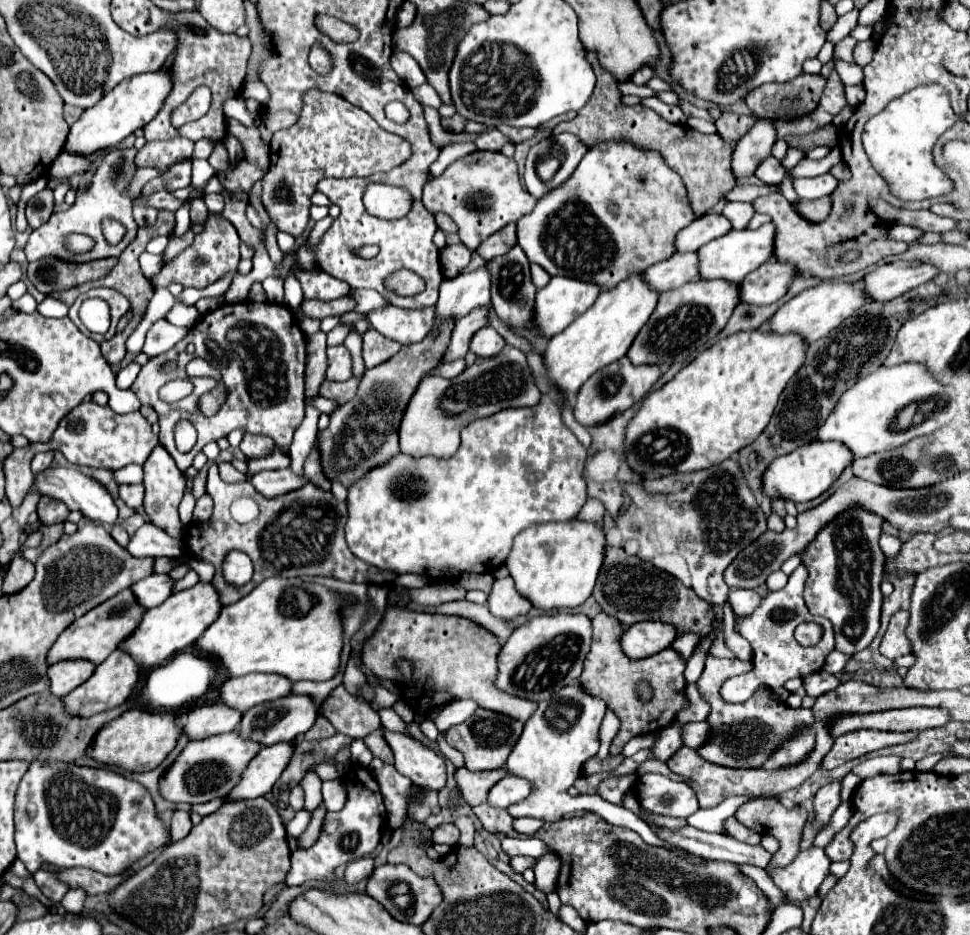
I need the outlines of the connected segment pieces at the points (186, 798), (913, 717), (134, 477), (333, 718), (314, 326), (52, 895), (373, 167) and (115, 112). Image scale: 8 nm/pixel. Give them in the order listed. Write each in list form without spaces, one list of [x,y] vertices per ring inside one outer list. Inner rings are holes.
[[[230,731],[224,735],[212,735],[206,739],[196,739],[186,745],[178,755],[178,761],[162,777],[162,797],[174,803],[208,803],[216,797],[224,797],[232,787],[238,785],[244,769],[260,751],[260,743],[244,739],[240,733]]]
[[[910,707],[910,709],[890,709],[882,713],[854,715],[854,717],[838,717],[832,721],[830,731],[832,737],[840,737],[858,729],[878,729],[892,733],[906,731],[924,731],[942,727],[952,721],[952,715],[944,707]]]
[[[126,465],[116,471],[118,483],[142,483],[142,465]]]
[[[336,687],[328,695],[328,699],[322,703],[322,715],[334,725],[338,733],[352,739],[364,739],[382,727],[378,713],[374,713],[366,701],[348,695],[344,687]]]
[[[300,307],[294,309],[294,313],[296,313],[296,319],[298,319],[300,329],[302,329],[306,335],[314,335],[314,333],[320,331],[320,320],[306,317]]]
[[[40,869],[38,873],[34,873],[34,881],[36,881],[36,885],[40,887],[40,891],[42,891],[48,899],[52,899],[52,901],[56,901],[56,903],[58,903],[58,901],[66,895],[66,891],[70,889],[68,883],[60,881],[54,871],[46,871],[46,869]]]
[[[310,89],[302,95],[302,115],[298,122],[272,136],[270,167],[262,179],[262,205],[278,231],[298,237],[306,231],[310,197],[314,195],[320,179],[366,177],[378,171],[390,171],[410,157],[410,143],[380,129],[364,109],[334,93]],[[302,193],[306,193],[306,197],[302,197]]]
[[[168,69],[134,75],[118,83],[94,107],[86,109],[82,117],[70,127],[70,135],[64,149],[68,153],[96,153],[100,149],[116,147],[122,139],[126,139],[136,129],[144,127],[150,119],[156,117],[170,91],[172,91],[172,73]]]

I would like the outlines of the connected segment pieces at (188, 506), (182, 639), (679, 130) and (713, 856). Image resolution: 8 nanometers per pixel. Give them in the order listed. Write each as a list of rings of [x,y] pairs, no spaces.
[[[186,477],[186,490],[184,493],[184,499],[180,503],[180,519],[184,525],[190,525],[192,523],[192,509],[194,509],[194,495],[192,494],[192,486],[194,479],[192,477]]]
[[[196,583],[192,589],[178,591],[170,595],[162,605],[150,609],[144,615],[142,625],[138,625],[138,629],[134,631],[134,635],[122,641],[120,649],[126,649],[130,655],[138,657],[138,663],[142,667],[162,665],[178,651],[194,645],[194,641],[218,619],[220,609],[222,605],[216,587],[212,583]]]
[[[588,51],[586,57],[592,63],[596,79],[598,79],[594,93],[590,95],[588,103],[578,111],[578,115],[568,123],[556,125],[554,133],[564,133],[564,131],[574,133],[588,147],[596,145],[598,141],[626,139],[642,149],[654,149],[654,151],[662,153],[664,161],[668,165],[672,165],[672,169],[684,179],[684,185],[688,189],[688,199],[692,203],[694,213],[698,217],[702,217],[704,211],[710,211],[722,199],[722,193],[730,191],[736,185],[736,177],[732,175],[732,165],[730,165],[736,143],[724,141],[718,133],[704,135],[704,133],[698,133],[690,127],[672,125],[644,105],[632,105],[632,107],[624,105],[622,93],[618,89],[618,79],[610,71],[600,67],[594,51]]]
[[[686,825],[684,829],[670,831],[662,829],[658,833],[660,839],[670,841],[688,853],[694,853],[698,857],[710,859],[710,861],[730,861],[730,863],[748,863],[766,869],[770,861],[770,853],[762,845],[746,845],[740,843],[728,835],[716,835],[716,833],[704,833],[700,829],[694,829]]]

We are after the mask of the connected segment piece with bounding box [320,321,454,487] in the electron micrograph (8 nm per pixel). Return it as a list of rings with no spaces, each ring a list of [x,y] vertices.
[[[444,321],[424,341],[406,345],[390,361],[384,361],[382,365],[368,369],[358,385],[356,397],[340,405],[330,415],[328,429],[320,433],[322,469],[330,481],[340,479],[348,487],[350,481],[364,477],[374,465],[386,463],[390,457],[394,457],[394,453],[400,451],[398,429],[406,405],[422,377],[432,373],[442,363],[452,329],[454,321]]]

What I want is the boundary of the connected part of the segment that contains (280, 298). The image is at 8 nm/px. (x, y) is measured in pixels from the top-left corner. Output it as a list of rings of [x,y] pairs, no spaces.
[[[268,277],[262,281],[262,285],[264,285],[264,291],[268,295],[268,301],[284,305],[284,283],[278,281],[278,277]]]

